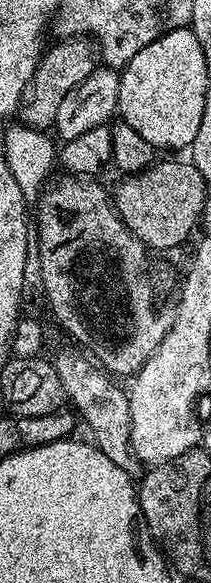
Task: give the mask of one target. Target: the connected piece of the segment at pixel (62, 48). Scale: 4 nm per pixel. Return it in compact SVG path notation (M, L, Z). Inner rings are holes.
M89 37L63 38L55 43L55 46L45 47L36 72L32 72L32 80L28 80L22 93L21 121L31 130L39 132L49 131L53 127L56 112L60 112L60 100L64 100L64 96L72 92L72 88L84 84L84 80L88 80L88 76L96 68L96 46Z

